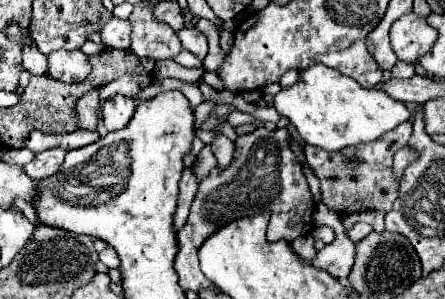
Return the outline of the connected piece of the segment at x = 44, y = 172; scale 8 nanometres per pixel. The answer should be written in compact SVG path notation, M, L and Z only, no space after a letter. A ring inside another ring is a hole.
M48 149L44 153L38 153L34 157L34 161L30 161L28 165L24 165L24 171L32 177L32 179L46 179L52 177L60 171L62 163L64 163L66 151L64 149Z

